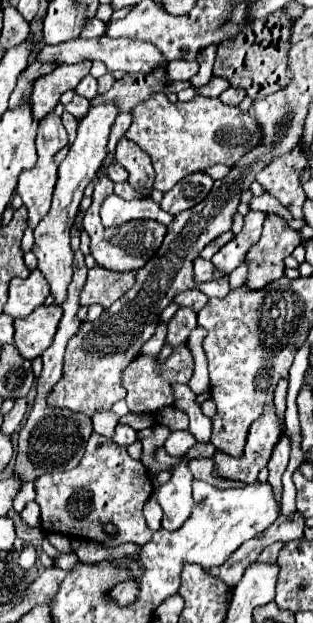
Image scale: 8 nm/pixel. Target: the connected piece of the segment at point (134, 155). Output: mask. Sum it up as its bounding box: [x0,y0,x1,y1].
[114,138,154,194]

